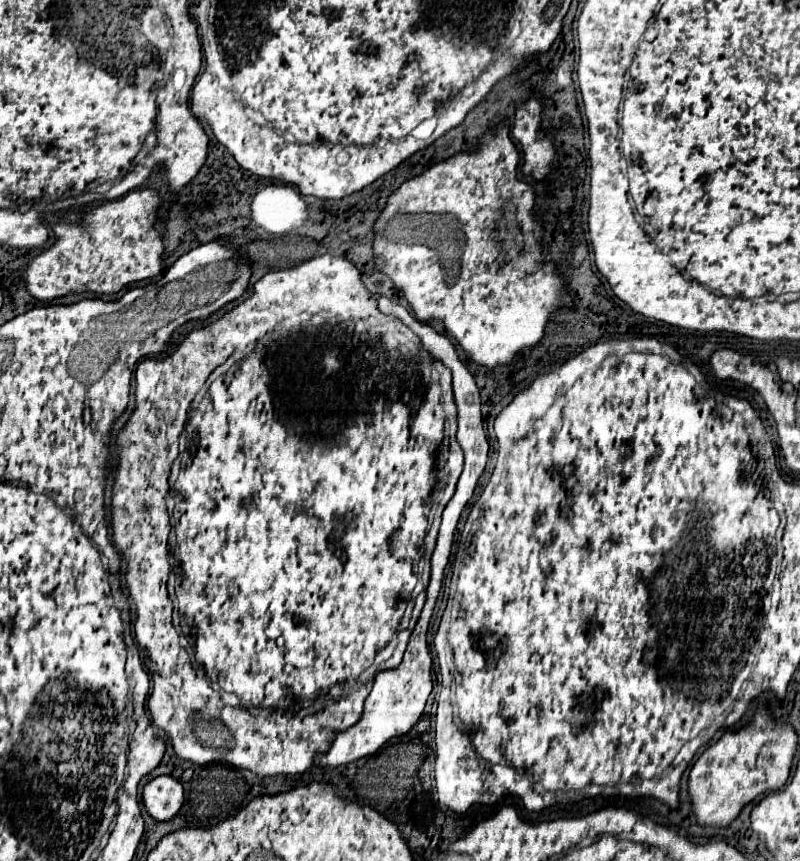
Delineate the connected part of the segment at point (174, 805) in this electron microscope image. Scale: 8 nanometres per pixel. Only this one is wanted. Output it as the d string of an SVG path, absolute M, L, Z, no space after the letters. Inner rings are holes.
M157 776L143 788L143 804L155 820L171 820L183 806L183 786L171 776Z

